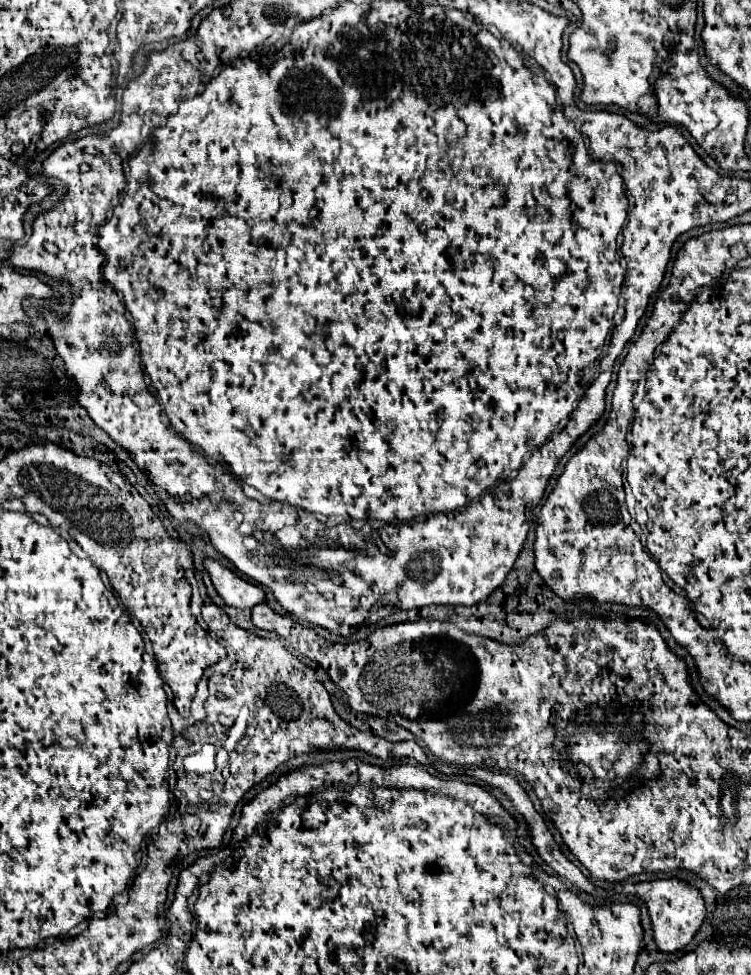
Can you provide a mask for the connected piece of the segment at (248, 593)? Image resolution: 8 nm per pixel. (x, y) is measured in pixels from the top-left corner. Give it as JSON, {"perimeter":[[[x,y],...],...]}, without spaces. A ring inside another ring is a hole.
{"perimeter":[[[207,559],[205,569],[209,571],[211,581],[217,593],[221,595],[221,599],[225,601],[225,605],[239,607],[239,609],[253,609],[255,605],[261,605],[267,601],[261,587],[241,579],[237,573],[223,567],[215,559]]]}

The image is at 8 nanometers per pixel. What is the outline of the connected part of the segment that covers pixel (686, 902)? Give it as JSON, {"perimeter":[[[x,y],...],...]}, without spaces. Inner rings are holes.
{"perimeter":[[[669,877],[669,879],[647,881],[645,893],[641,897],[645,899],[645,905],[649,909],[653,933],[655,933],[655,943],[657,943],[659,951],[673,953],[673,951],[687,947],[705,919],[705,901],[703,901],[701,891],[683,879]]]}

